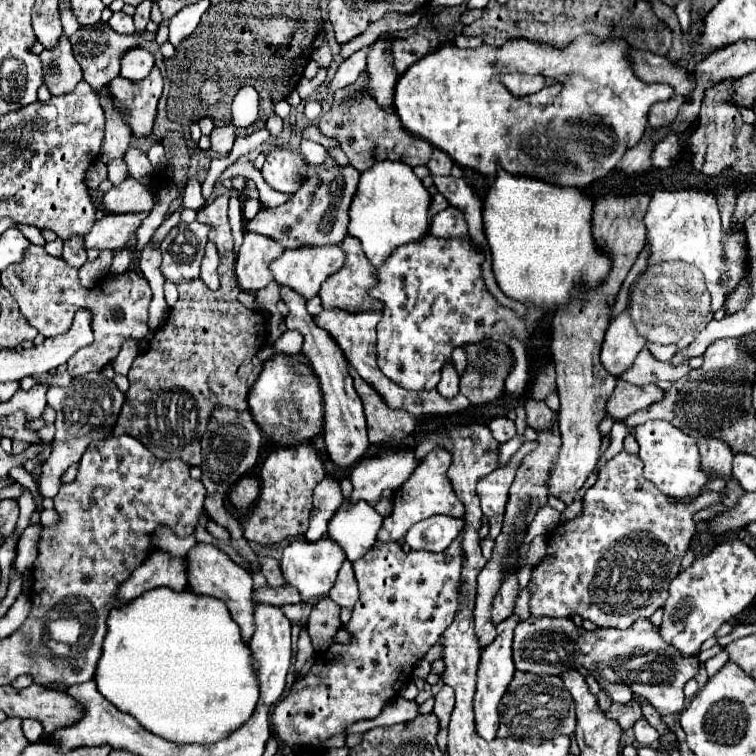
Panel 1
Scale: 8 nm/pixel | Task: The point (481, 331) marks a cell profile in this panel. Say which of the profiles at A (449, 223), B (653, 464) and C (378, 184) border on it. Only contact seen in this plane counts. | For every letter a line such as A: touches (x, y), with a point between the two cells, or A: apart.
A: touches (446, 238)
B: apart
C: touches (399, 247)

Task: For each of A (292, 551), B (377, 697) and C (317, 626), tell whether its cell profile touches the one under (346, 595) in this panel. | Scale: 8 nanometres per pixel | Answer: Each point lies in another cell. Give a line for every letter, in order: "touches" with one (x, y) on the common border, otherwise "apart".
A: touches (336, 576)
B: touches (356, 583)
C: touches (335, 602)

